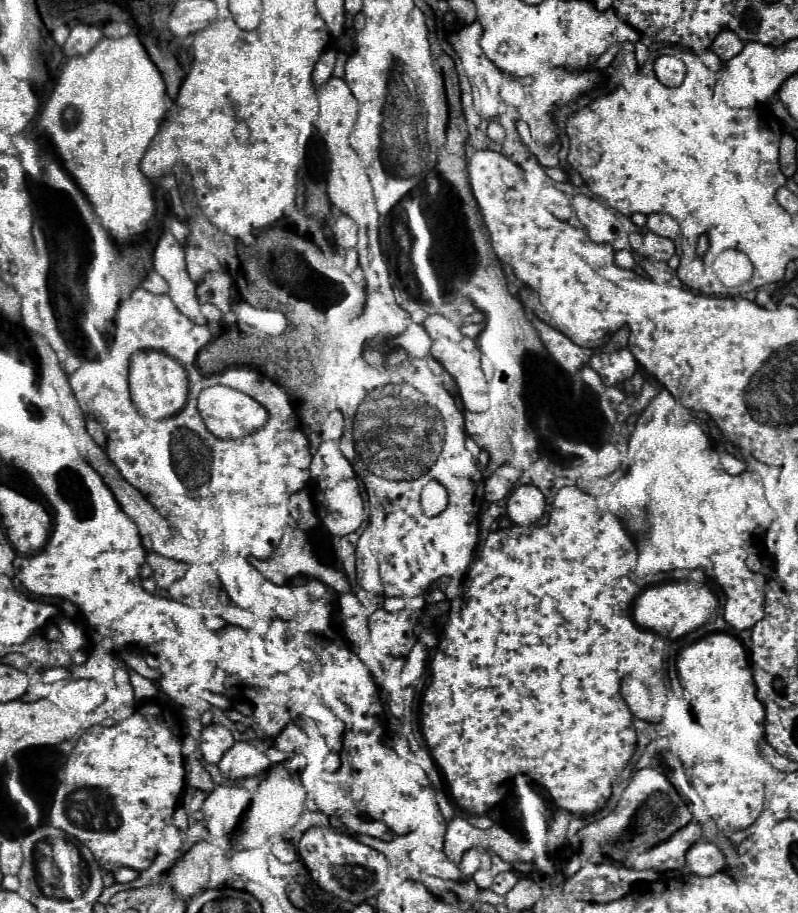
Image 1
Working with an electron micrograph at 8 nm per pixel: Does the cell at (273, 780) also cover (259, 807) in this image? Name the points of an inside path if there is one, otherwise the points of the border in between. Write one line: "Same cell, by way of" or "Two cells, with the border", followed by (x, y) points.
Same cell, by way of (264, 794)

